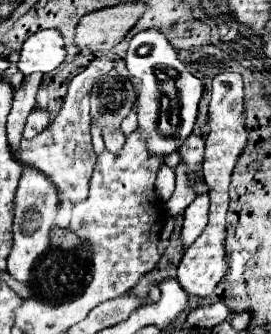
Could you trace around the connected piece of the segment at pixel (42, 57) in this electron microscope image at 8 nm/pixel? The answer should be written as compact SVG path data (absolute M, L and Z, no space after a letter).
M40 30L22 44L18 72L22 72L22 76L30 76L34 72L50 74L62 64L64 56L66 56L66 50L64 50L60 32Z

